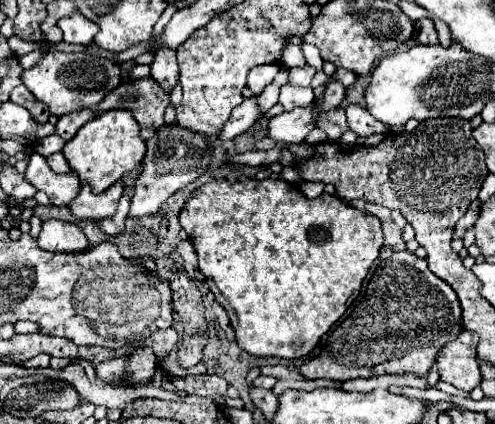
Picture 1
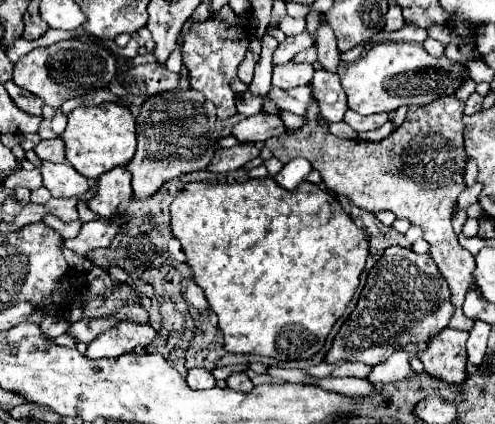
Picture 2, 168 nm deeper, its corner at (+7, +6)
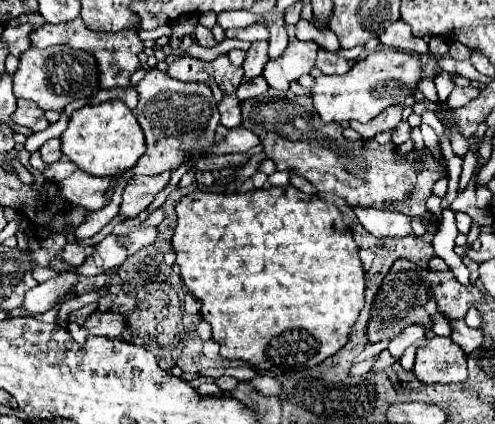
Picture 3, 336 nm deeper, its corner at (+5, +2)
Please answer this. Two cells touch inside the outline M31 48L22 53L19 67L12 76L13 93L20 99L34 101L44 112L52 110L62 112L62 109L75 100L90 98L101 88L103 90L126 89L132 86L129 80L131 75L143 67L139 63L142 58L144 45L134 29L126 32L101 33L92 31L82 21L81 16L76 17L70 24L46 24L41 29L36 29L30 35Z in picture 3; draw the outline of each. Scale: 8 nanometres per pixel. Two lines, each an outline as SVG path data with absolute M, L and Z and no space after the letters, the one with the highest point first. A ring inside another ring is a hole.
M81 16L76 17L70 24L51 25L46 24L41 29L36 29L30 35L31 44L39 49L54 46L69 46L74 49L83 49L88 53L94 54L97 58L99 68L99 88L103 90L126 89L132 86L129 80L131 75L143 67L139 63L139 56L142 58L144 45L134 29L128 29L126 32L101 33L92 31L82 21Z
M31 46L19 57L19 67L12 76L13 93L17 98L34 101L44 112L62 112L68 103L90 98L100 89L97 58L83 49L69 46L39 49Z

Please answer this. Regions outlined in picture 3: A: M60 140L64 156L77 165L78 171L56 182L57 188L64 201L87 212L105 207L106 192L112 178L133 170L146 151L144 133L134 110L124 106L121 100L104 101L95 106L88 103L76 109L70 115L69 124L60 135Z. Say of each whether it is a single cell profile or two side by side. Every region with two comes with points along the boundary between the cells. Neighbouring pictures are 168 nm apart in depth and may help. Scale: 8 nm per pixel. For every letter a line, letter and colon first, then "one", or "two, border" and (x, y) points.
A: two, border (78, 170), (82, 169), (94, 176), (112, 177)

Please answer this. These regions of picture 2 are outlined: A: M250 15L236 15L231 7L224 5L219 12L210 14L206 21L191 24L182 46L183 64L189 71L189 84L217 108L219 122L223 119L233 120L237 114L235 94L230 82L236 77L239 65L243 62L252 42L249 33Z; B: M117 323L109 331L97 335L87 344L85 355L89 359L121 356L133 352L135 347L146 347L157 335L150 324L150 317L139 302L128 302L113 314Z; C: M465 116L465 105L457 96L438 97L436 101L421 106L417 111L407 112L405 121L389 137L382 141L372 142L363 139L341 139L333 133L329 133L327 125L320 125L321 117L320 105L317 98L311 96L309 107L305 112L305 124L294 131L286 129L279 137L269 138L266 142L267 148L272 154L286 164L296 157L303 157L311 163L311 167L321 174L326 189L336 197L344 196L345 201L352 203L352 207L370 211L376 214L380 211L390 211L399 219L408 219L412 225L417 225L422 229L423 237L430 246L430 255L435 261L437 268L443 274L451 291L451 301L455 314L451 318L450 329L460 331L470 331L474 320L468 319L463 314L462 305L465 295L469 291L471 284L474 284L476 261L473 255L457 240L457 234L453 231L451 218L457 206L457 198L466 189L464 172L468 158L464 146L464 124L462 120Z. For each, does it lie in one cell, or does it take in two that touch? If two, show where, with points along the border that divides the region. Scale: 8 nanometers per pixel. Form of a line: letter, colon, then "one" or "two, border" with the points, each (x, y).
A: one
B: two, border (117, 323), (121, 319), (129, 319), (149, 324)
C: one

